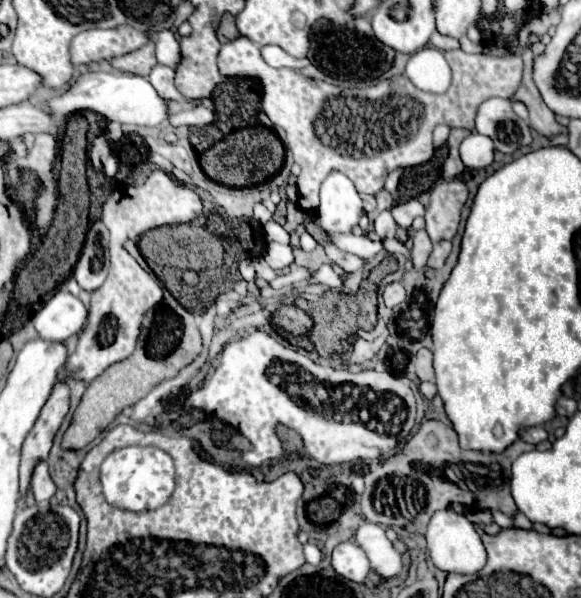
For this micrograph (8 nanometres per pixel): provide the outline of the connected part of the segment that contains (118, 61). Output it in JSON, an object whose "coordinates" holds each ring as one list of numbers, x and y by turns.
{"coordinates":[[151,40,149,44,145,44,143,48,129,52,121,58,113,58,113,68,123,70,123,72,131,72,131,74,139,74,139,76,149,76,151,68,157,64,155,58,155,40]]}

